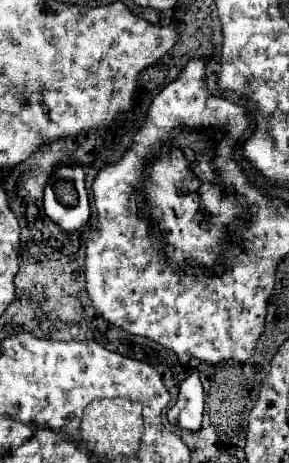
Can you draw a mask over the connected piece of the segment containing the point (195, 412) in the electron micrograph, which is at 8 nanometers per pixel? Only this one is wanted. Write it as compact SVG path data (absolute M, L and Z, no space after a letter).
M194 369L190 377L186 377L180 385L180 395L174 407L168 411L168 421L182 427L182 429L200 429L202 423L202 409L204 409L204 389Z

